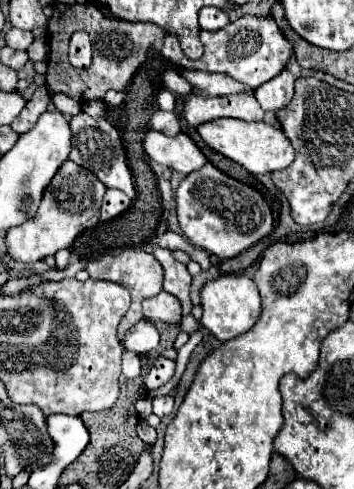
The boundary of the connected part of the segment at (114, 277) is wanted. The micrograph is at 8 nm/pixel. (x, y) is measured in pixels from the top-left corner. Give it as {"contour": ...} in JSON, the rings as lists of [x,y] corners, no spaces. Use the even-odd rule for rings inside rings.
{"contour":[[[128,247],[117,250],[112,255],[105,255],[100,260],[94,260],[86,266],[90,278],[100,278],[100,280],[110,280],[110,282],[116,282],[116,284],[122,284],[124,288],[130,290],[132,294],[132,306],[130,306],[130,312],[128,316],[122,318],[120,322],[120,328],[118,328],[118,336],[122,340],[124,332],[128,328],[132,328],[138,318],[140,318],[140,302],[142,298],[150,298],[154,294],[158,294],[162,290],[162,280],[164,280],[164,272],[162,272],[162,264],[158,264],[158,260],[150,254],[150,252],[144,252],[140,247]]]}

